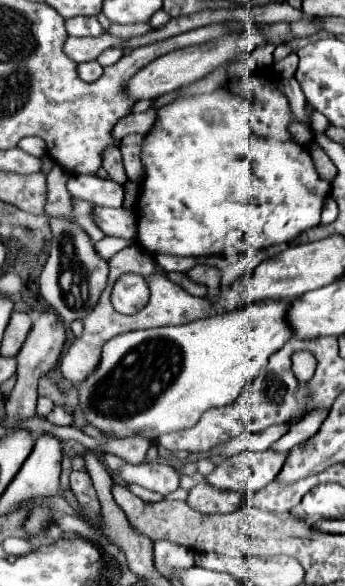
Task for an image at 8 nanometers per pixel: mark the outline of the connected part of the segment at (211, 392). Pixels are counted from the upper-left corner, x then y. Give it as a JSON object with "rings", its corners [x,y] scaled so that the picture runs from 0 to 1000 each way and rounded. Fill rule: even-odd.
{"rings":[[[765,512],[759,519],[719,519],[678,532],[562,546],[533,556],[388,563],[325,577],[296,594],[284,628],[226,655],[226,686],[249,720],[336,747],[412,744],[446,754],[481,737],[562,727],[586,703],[609,696],[672,689],[701,672],[701,662],[713,662],[713,655],[777,621],[777,611],[846,577],[841,560],[829,556],[835,519],[835,512]]]}

